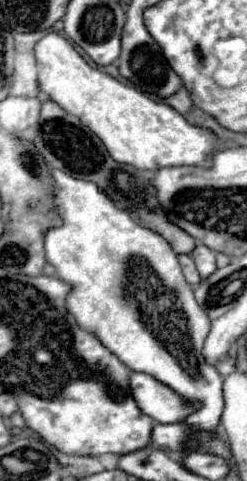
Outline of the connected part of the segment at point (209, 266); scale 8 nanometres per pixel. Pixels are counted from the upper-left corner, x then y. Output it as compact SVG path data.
M197 244L195 250L189 256L195 260L201 278L207 278L207 276L211 276L217 270L217 266L215 266L215 252L211 248L207 248L205 244Z

